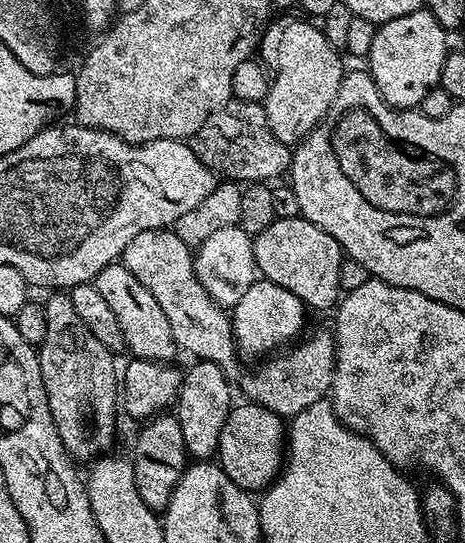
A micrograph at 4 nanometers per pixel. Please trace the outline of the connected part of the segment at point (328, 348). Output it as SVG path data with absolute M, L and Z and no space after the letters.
M332 331L311 332L296 345L298 348L294 352L282 351L265 362L270 362L270 364L263 365L254 376L243 377L241 392L245 396L242 397L246 401L271 410L276 416L282 418L298 416L300 412L307 410L307 406L311 406L311 402L326 399L327 393L333 387L335 346L337 344L333 341Z

